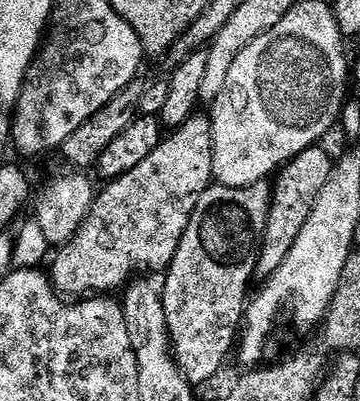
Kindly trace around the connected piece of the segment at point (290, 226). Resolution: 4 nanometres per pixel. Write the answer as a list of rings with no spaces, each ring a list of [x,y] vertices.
[[[319,145],[308,147],[298,157],[286,163],[275,175],[272,186],[272,207],[264,239],[260,245],[260,259],[256,265],[257,279],[271,278],[273,272],[282,264],[282,260],[286,260],[290,248],[294,248],[294,240],[298,240],[298,232],[302,232],[302,224],[306,224],[310,212],[316,203],[321,201],[320,193],[327,186],[329,189],[330,183],[333,181],[334,158],[320,149]]]

